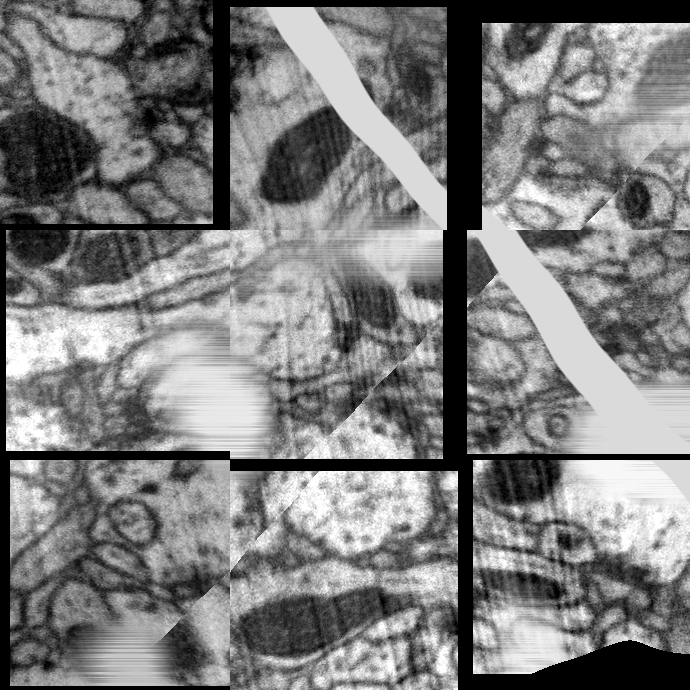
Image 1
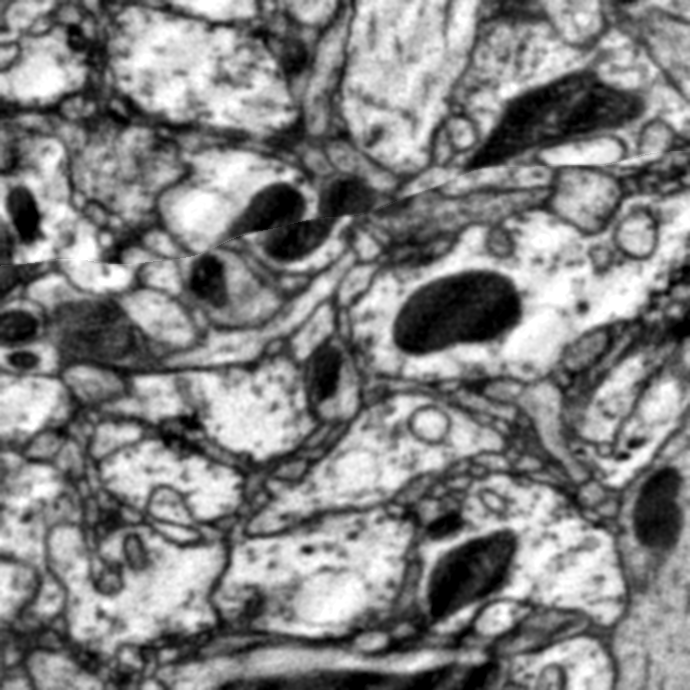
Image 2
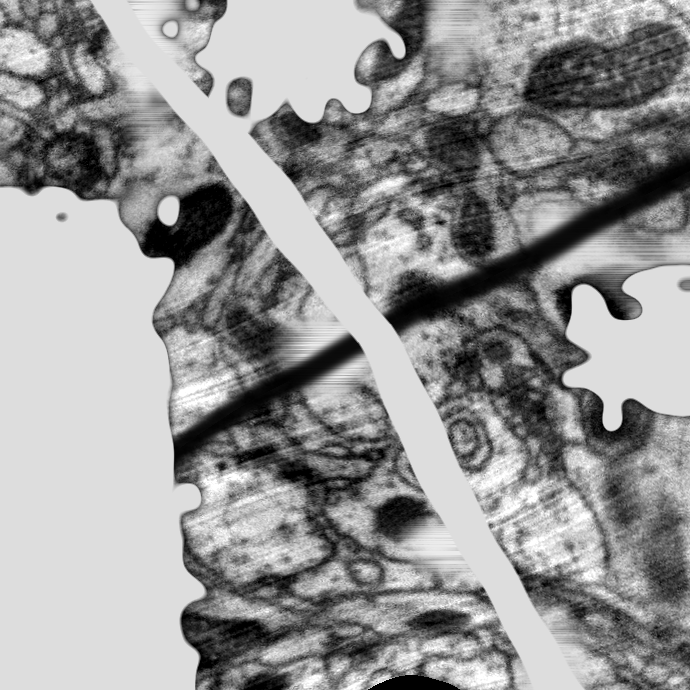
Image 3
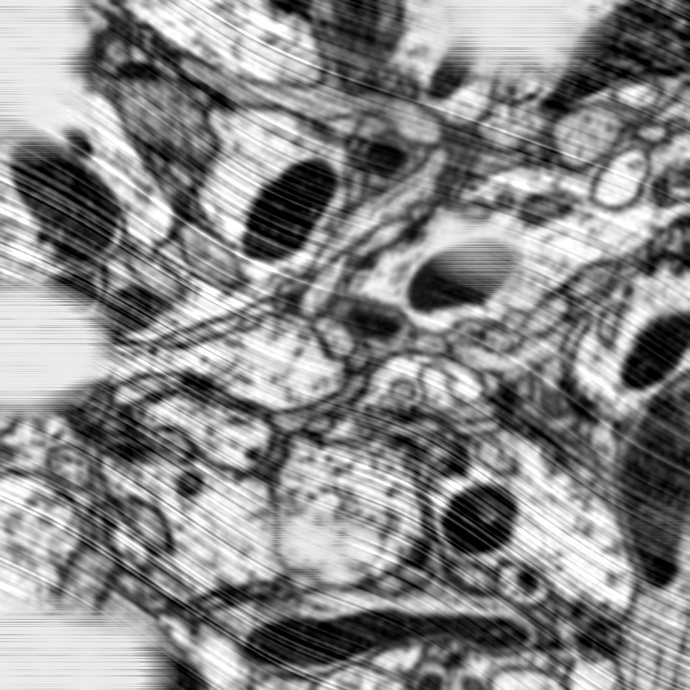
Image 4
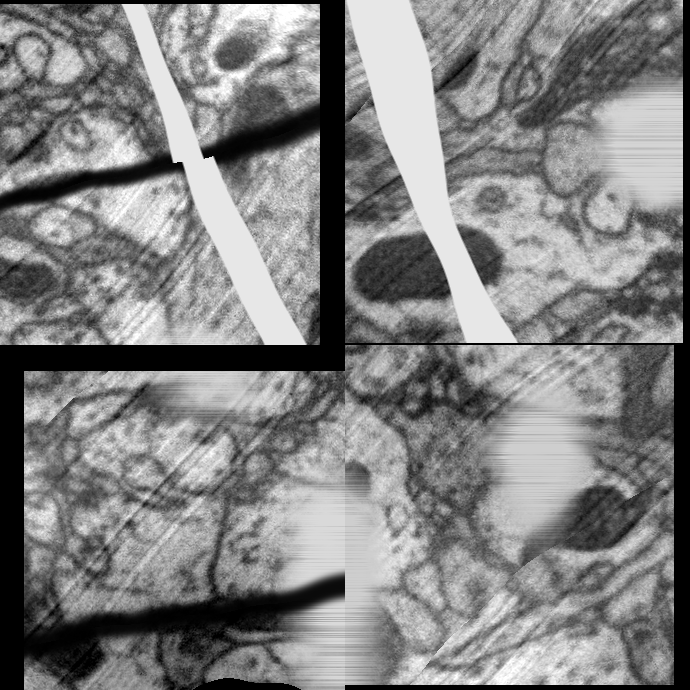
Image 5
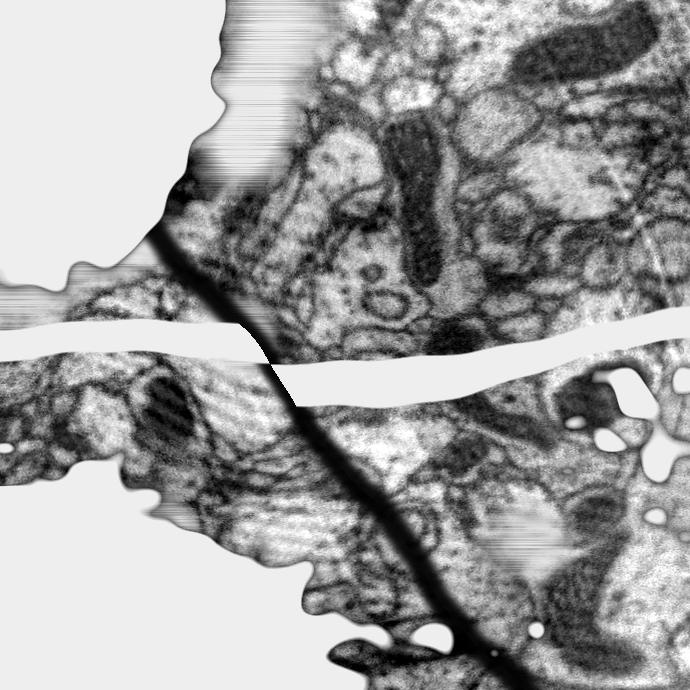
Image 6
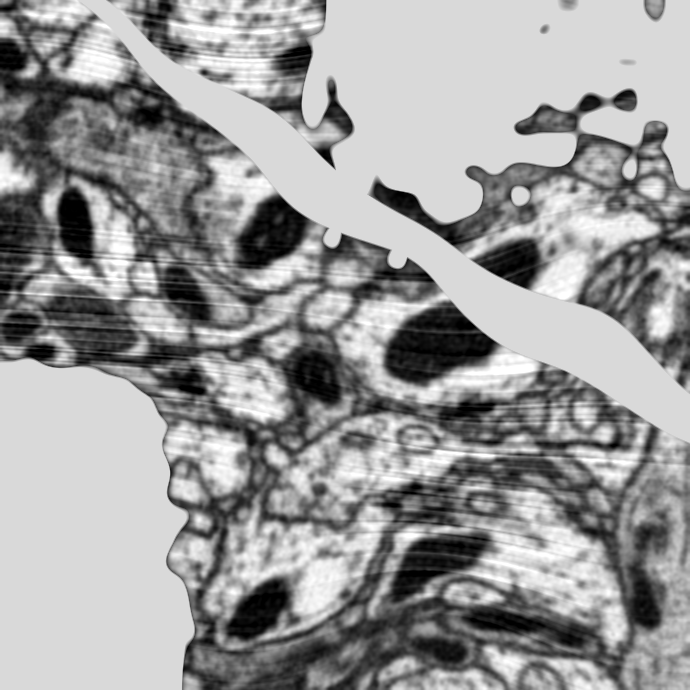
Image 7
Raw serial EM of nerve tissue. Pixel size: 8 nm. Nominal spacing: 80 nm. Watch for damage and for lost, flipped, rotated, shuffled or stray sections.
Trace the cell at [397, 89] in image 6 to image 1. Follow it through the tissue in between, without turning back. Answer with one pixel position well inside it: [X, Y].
[588, 88]

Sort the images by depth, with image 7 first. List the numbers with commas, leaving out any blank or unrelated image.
7, 2, 5, 4, 1, 3, 6

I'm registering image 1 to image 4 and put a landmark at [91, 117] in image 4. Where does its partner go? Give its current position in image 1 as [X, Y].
[104, 96]

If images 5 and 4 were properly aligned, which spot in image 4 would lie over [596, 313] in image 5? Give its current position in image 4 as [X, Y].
[605, 291]

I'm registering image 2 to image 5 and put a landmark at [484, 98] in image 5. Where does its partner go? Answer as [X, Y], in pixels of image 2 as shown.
[410, 149]

